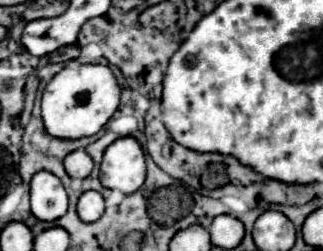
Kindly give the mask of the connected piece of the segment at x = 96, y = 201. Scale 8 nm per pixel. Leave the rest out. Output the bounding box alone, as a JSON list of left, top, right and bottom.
[78,191,104,223]

